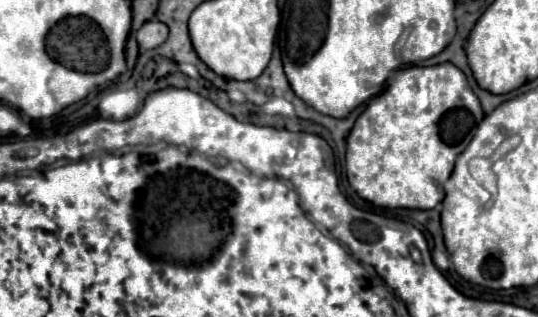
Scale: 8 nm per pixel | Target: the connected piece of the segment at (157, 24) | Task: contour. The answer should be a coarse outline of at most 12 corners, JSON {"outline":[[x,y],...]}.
{"outline":[[159,19],[137,31],[141,49],[153,49],[167,39],[167,25]]}

